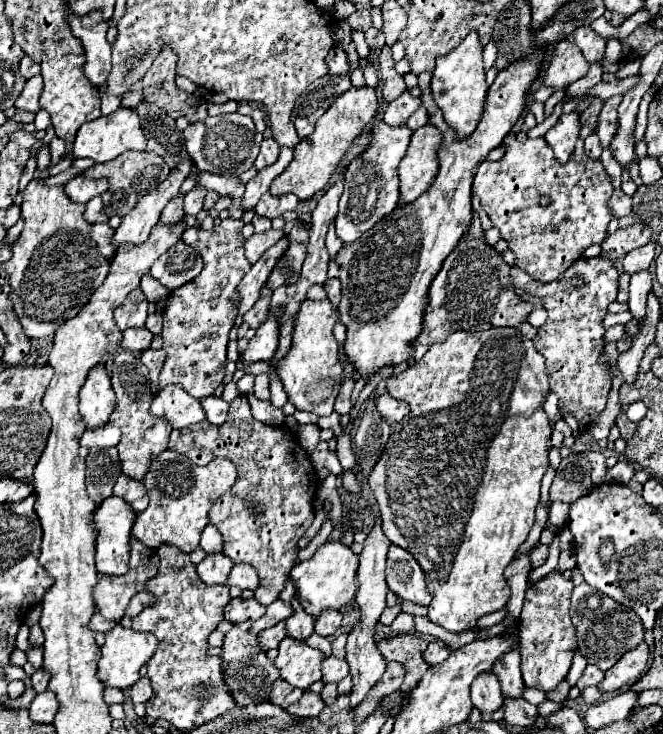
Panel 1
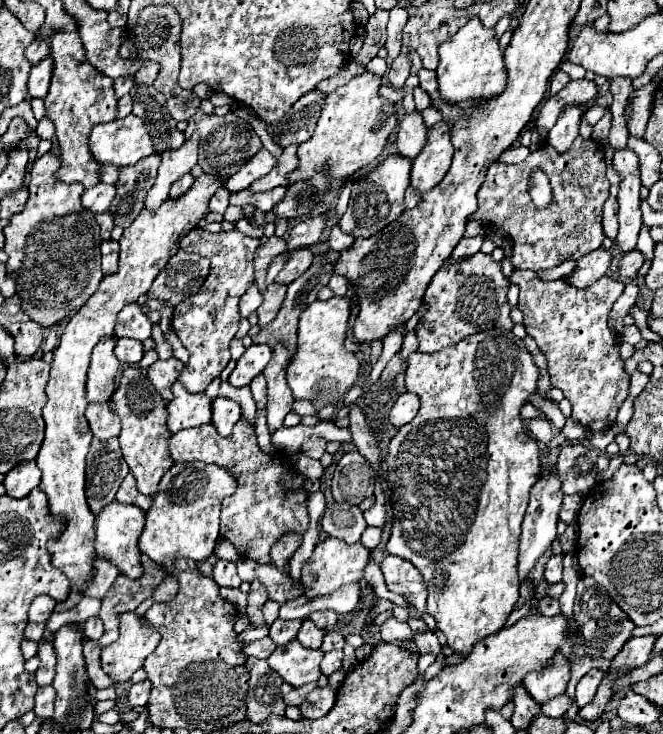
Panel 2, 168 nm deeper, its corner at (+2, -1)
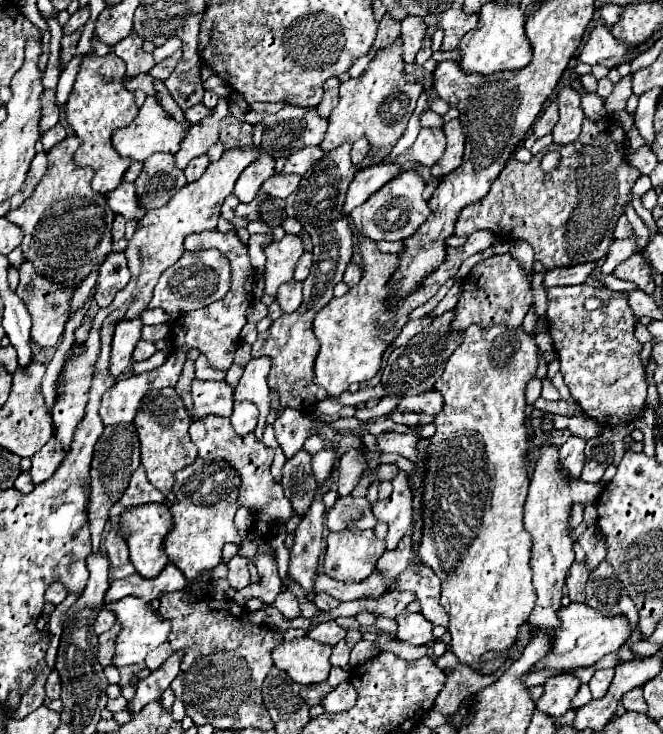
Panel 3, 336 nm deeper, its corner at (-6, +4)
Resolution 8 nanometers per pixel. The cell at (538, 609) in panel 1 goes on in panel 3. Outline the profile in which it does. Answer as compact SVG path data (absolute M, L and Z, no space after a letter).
M560 673L550 677L544 683L542 697L536 701L536 709L540 709L550 717L564 715L572 707L570 701L574 699L578 687L580 687L580 679L572 673Z

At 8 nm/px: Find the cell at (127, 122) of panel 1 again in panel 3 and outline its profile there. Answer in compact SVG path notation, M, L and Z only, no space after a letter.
M147 96L144 105L140 107L138 117L132 121L132 125L114 131L114 135L112 135L112 145L114 145L114 149L116 149L122 157L128 157L128 159L132 159L132 161L144 161L146 157L150 157L152 153L158 153L158 151L174 153L174 151L178 149L178 145L180 145L180 139L184 139L188 127L190 127L188 123L178 123L178 121L174 121L174 119L158 105L158 101L156 101L154 97Z

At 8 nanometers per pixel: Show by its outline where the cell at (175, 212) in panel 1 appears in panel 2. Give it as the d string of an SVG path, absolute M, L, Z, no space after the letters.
M184 174L184 178L180 178L180 180L176 180L176 182L172 184L172 188L170 188L170 198L180 198L180 196L184 196L184 194L188 192L188 188L192 186L192 182L194 182L194 176L192 176L192 174Z

